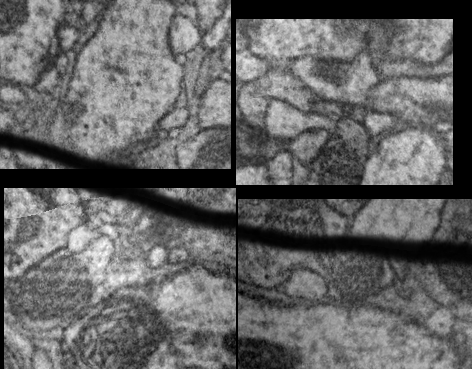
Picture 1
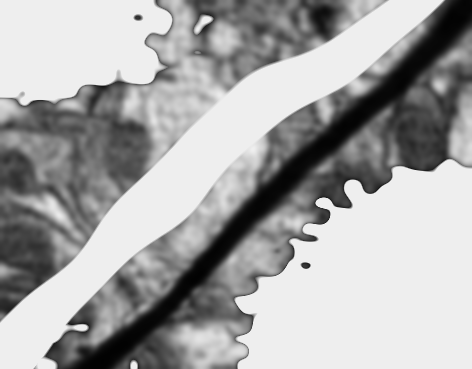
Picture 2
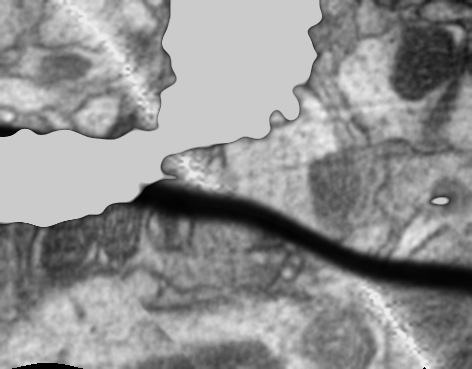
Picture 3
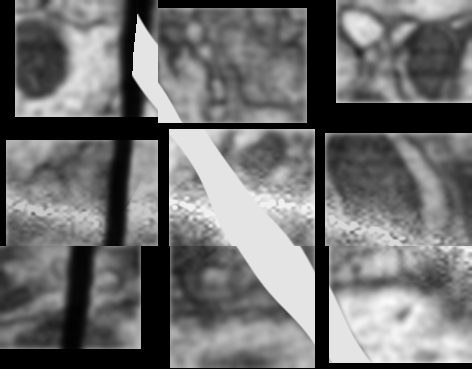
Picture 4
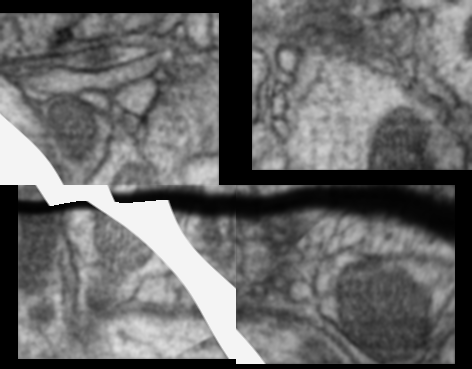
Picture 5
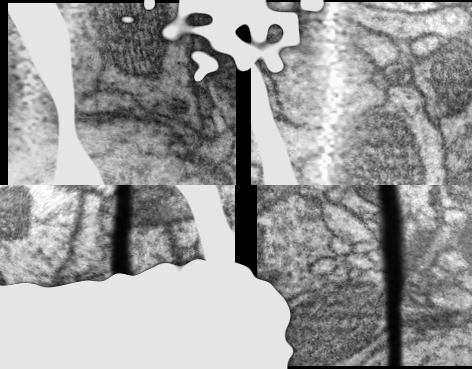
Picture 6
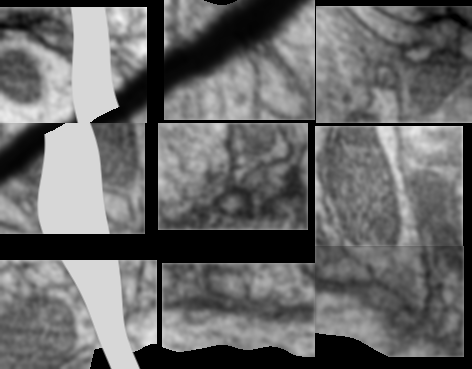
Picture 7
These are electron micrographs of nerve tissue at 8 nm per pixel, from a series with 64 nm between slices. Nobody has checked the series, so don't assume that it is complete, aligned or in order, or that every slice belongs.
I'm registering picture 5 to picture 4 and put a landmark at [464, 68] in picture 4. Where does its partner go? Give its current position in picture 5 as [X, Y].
[42, 131]

